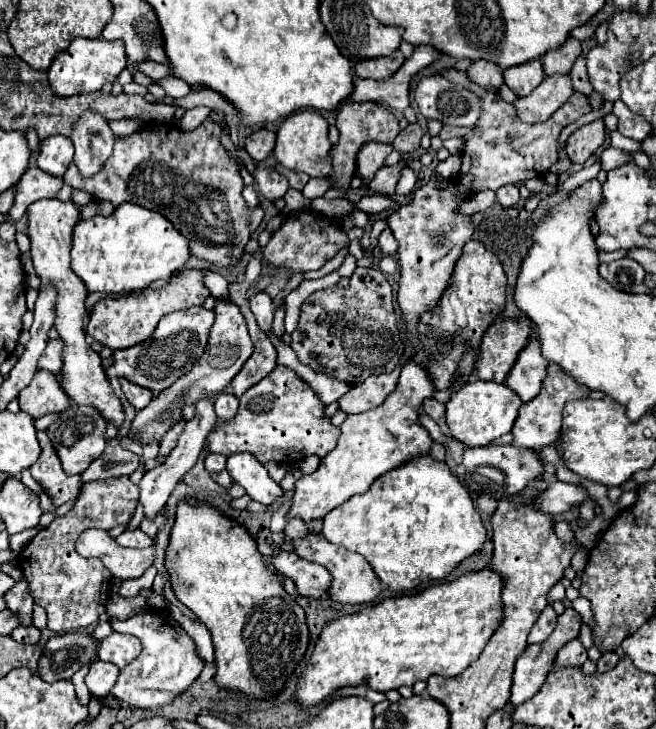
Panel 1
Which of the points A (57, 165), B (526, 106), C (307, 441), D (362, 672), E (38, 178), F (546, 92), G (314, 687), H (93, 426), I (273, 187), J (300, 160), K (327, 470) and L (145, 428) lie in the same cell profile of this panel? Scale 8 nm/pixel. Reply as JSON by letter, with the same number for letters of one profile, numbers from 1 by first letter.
{"A":1,"B":2,"C":3,"D":4,"E":5,"F":2,"G":4,"H":6,"I":7,"J":8,"K":9,"L":10}

